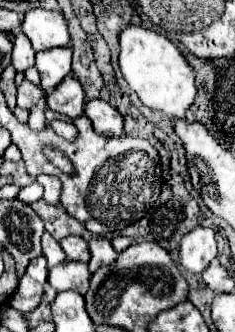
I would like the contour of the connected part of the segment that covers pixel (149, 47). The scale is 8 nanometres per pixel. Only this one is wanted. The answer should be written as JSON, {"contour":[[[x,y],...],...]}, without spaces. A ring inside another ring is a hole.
{"contour":[[[128,24],[120,30],[120,70],[128,86],[138,94],[144,106],[152,110],[160,110],[168,116],[184,116],[188,106],[194,102],[196,86],[194,86],[194,72],[184,60],[182,52],[162,34]]]}

